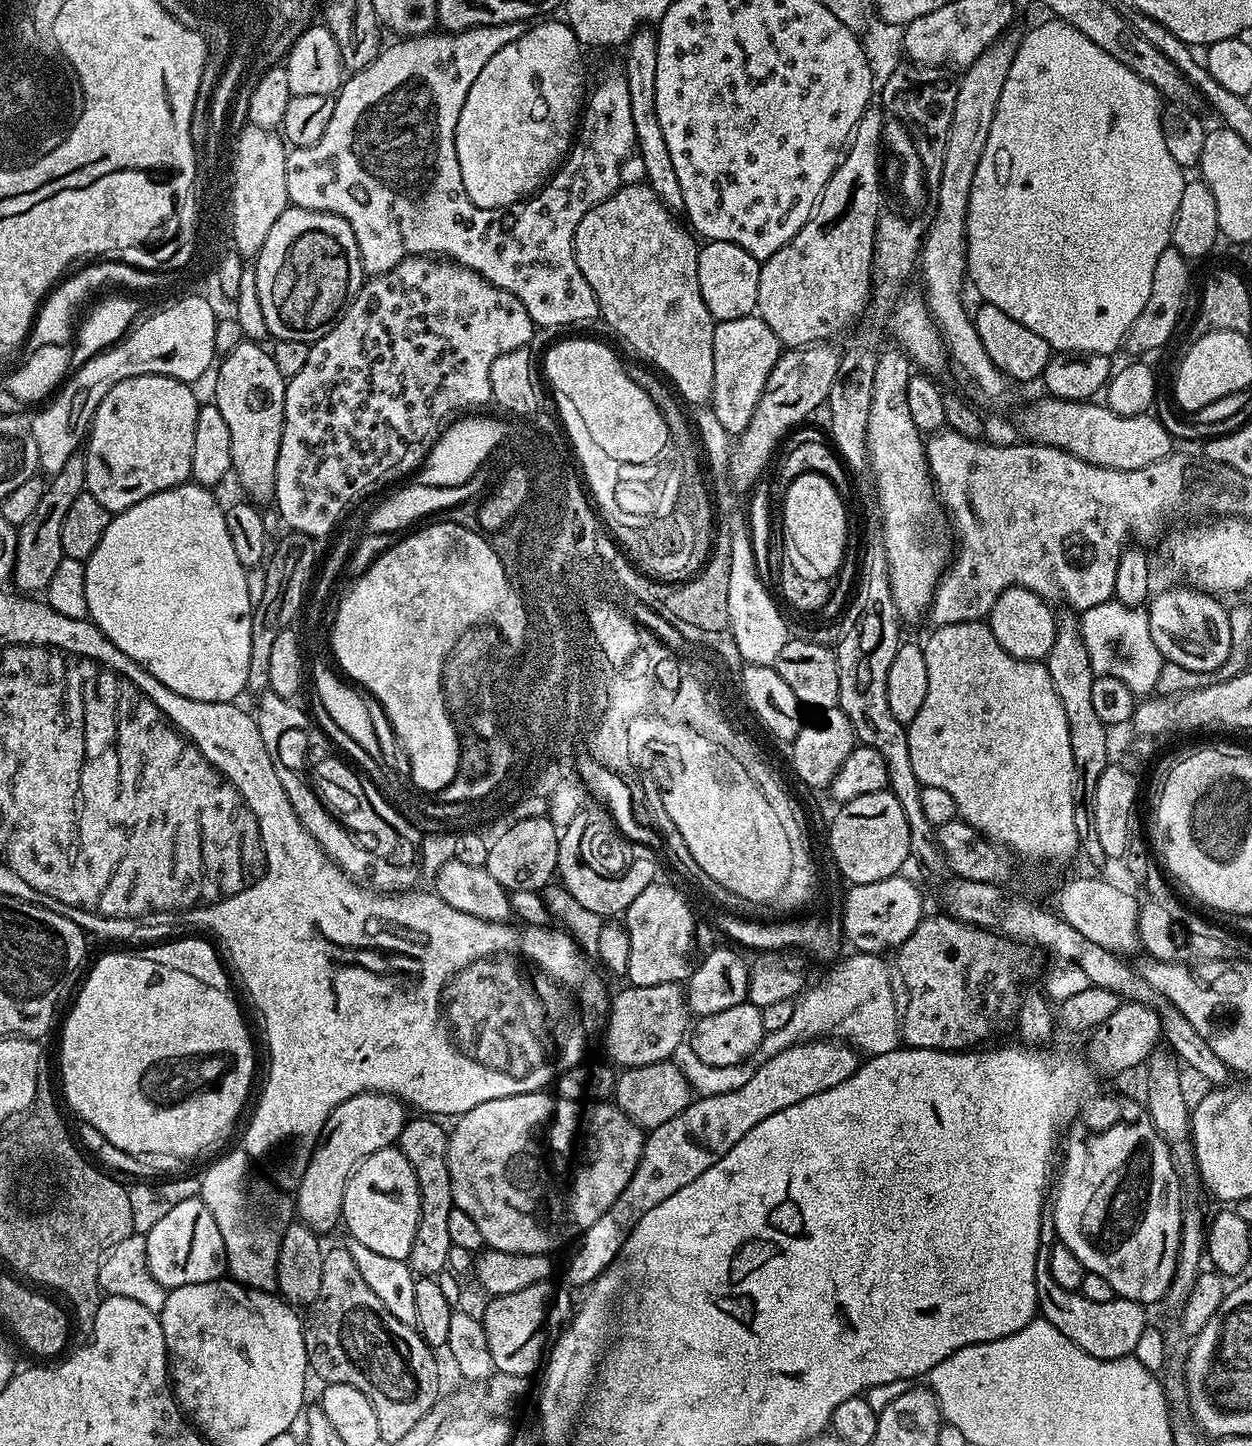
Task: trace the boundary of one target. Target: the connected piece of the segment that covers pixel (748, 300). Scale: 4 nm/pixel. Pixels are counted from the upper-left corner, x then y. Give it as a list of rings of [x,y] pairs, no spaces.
[[[707,241],[698,254],[698,286],[702,290],[702,302],[710,310],[713,320],[751,316],[758,302],[758,278],[761,261],[753,258],[742,246],[730,242]]]

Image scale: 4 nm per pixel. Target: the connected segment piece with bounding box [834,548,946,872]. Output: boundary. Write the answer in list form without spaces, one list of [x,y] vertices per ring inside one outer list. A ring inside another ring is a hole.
[[[872,548],[872,552],[862,552],[862,562],[864,577],[861,580],[859,577],[858,580],[860,609],[857,610],[848,633],[839,637],[839,643],[834,648],[838,662],[838,707],[844,711],[846,718],[850,718],[857,741],[865,748],[878,750],[886,758],[888,788],[894,798],[902,802],[902,810],[910,826],[911,855],[915,859],[917,856],[932,872],[945,871],[944,851],[940,849],[936,829],[922,810],[922,785],[910,762],[907,727],[898,722],[894,714],[890,714],[890,702],[886,702],[886,674],[890,674],[890,662],[894,662],[894,654],[898,654],[902,643],[902,621],[898,606],[894,604],[886,552],[880,552],[880,548]]]

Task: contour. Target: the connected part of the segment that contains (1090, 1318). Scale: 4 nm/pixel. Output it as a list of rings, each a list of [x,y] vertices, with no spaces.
[[[1046,1212],[1039,1228],[1040,1248],[1035,1263],[1035,1286],[1037,1307],[1041,1317],[1046,1319],[1056,1330],[1070,1338],[1080,1349],[1086,1350],[1096,1358],[1116,1360],[1118,1357],[1133,1355],[1142,1334],[1148,1327],[1147,1309],[1136,1300],[1114,1296],[1110,1302],[1095,1302],[1086,1298],[1078,1290],[1066,1290],[1059,1286],[1050,1274],[1049,1264],[1052,1245],[1057,1241],[1054,1218]]]

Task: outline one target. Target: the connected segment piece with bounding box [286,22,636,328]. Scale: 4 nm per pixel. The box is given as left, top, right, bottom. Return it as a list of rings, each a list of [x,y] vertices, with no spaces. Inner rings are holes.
[[[523,23],[495,24],[494,26],[478,26],[467,28],[461,32],[447,33],[443,30],[433,31],[422,36],[410,36],[397,39],[397,44],[381,47],[377,56],[365,68],[353,71],[341,83],[339,92],[335,93],[334,114],[330,114],[330,122],[326,126],[322,138],[305,148],[292,148],[286,158],[286,190],[288,199],[295,207],[314,210],[315,212],[333,212],[336,216],[346,218],[350,222],[350,230],[354,230],[354,238],[358,238],[358,250],[364,260],[364,271],[368,276],[377,276],[402,262],[407,256],[431,256],[433,258],[447,258],[477,272],[486,282],[514,294],[522,306],[526,306],[526,314],[530,314],[533,325],[544,328],[564,328],[567,324],[584,324],[587,320],[600,316],[600,307],[596,301],[594,290],[590,290],[590,282],[582,278],[582,270],[578,270],[578,262],[574,258],[574,230],[578,230],[578,222],[582,222],[582,214],[594,206],[598,206],[606,198],[610,198],[621,186],[620,164],[625,157],[633,155],[636,146],[634,134],[634,117],[630,112],[630,90],[626,86],[623,71],[612,72],[600,84],[596,93],[587,97],[582,108],[582,115],[578,121],[578,135],[566,157],[566,166],[561,167],[533,195],[519,204],[511,204],[508,208],[483,208],[474,206],[462,186],[462,170],[458,166],[458,150],[456,149],[456,127],[458,114],[462,114],[462,102],[466,102],[466,94],[470,94],[470,86],[474,86],[474,78],[482,74],[482,66],[502,50],[510,42],[519,38],[526,28]]]

